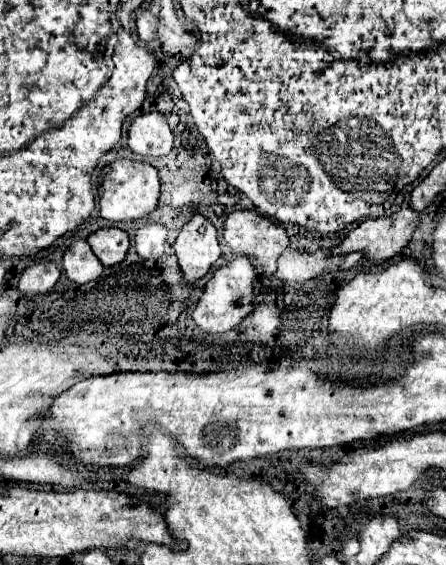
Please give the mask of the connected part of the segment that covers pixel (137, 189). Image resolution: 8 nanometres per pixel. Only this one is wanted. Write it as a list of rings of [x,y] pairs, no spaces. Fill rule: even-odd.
[[[115,159],[101,169],[99,183],[99,215],[107,221],[135,221],[149,215],[159,199],[159,175],[149,163],[135,159]]]

